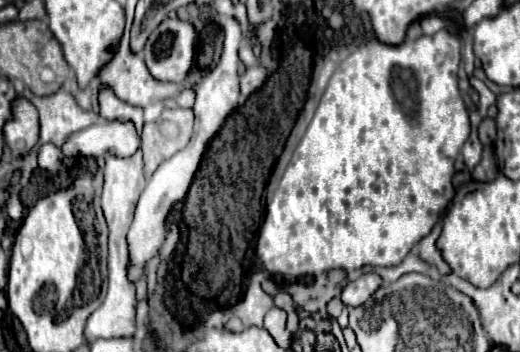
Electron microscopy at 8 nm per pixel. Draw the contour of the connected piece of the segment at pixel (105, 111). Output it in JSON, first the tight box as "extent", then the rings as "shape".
{"extent":[98,85,142,131],"shape":[[[108,85],[98,87],[98,105],[100,117],[104,121],[122,121],[122,123],[132,121],[136,125],[136,131],[142,129],[142,109],[118,99]]]}

